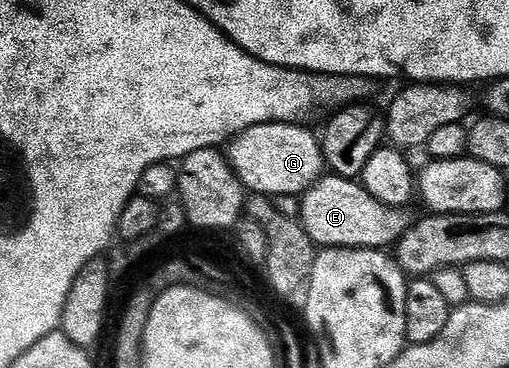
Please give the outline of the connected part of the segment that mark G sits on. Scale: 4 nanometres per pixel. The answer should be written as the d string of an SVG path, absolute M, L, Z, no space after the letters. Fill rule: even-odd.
M265 122L262 126L252 126L228 143L227 157L246 191L266 196L300 196L322 177L326 169L318 135L291 122Z

